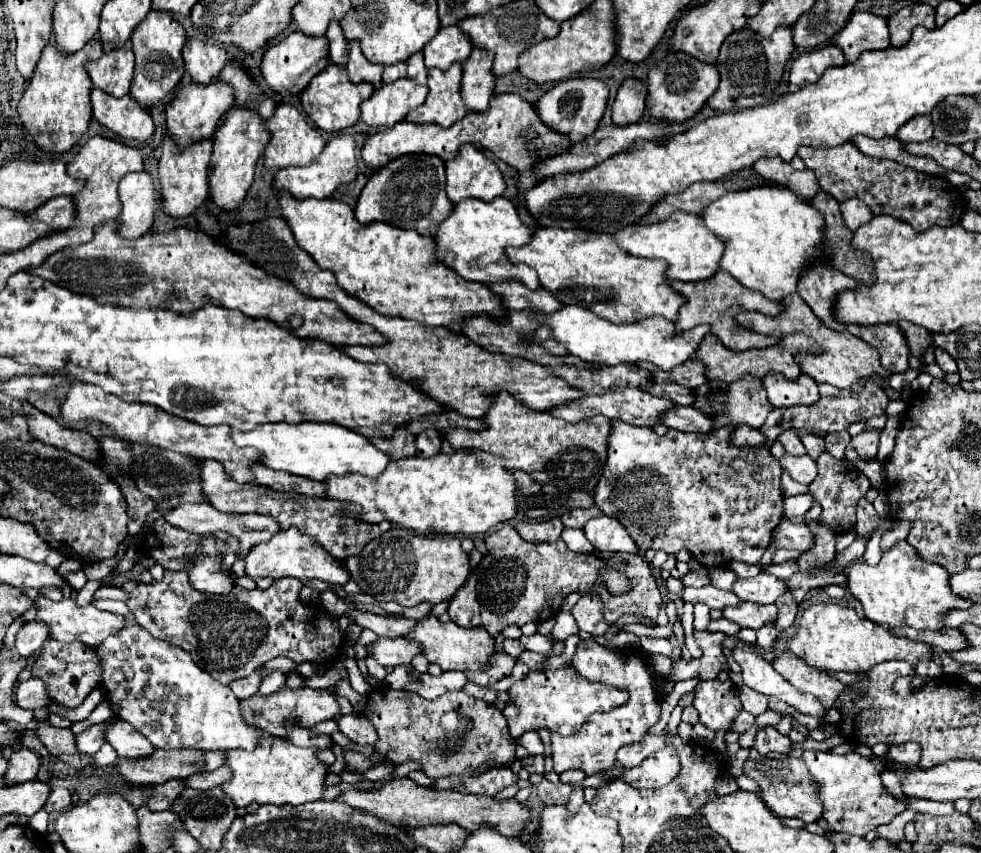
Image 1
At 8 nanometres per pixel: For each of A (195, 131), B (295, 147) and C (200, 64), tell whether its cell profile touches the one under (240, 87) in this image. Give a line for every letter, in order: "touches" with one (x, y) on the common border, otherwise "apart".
A: touches (232, 88)
B: touches (273, 112)
C: touches (222, 69)

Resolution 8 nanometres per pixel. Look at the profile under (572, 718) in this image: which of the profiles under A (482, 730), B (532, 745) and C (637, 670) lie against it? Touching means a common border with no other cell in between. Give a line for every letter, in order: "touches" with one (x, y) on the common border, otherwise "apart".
A: touches (504, 716)
B: touches (526, 732)
C: touches (594, 713)

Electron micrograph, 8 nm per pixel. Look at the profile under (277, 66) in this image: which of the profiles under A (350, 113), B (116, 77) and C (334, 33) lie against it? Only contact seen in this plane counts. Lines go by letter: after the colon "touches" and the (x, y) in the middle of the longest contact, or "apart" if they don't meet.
A: touches (313, 76)
B: apart
C: touches (327, 48)

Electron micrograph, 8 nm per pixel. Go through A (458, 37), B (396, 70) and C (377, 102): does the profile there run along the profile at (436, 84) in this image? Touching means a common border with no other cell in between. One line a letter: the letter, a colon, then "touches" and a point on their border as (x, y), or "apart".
A: touches (447, 68)
B: apart
C: touches (419, 104)

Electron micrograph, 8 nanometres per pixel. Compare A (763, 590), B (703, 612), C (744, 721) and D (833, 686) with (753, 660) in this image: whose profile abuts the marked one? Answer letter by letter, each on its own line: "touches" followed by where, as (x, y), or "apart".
A: apart
B: apart
C: apart
D: touches (797, 688)

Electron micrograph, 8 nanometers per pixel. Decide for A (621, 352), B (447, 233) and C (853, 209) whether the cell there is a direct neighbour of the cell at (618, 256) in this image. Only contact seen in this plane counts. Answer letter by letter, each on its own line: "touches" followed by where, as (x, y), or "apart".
A: touches (615, 322)
B: touches (523, 263)
C: apart

